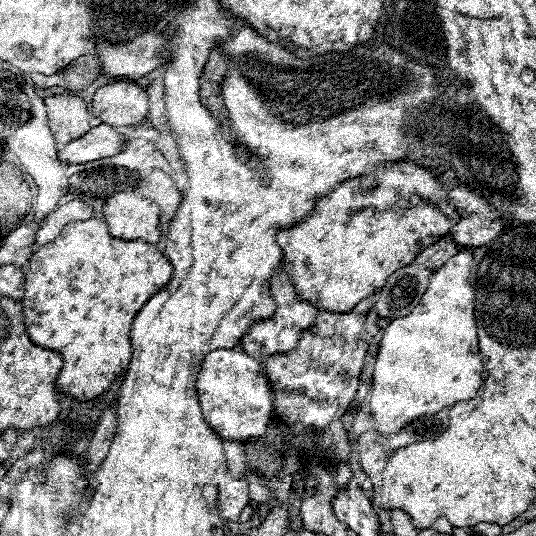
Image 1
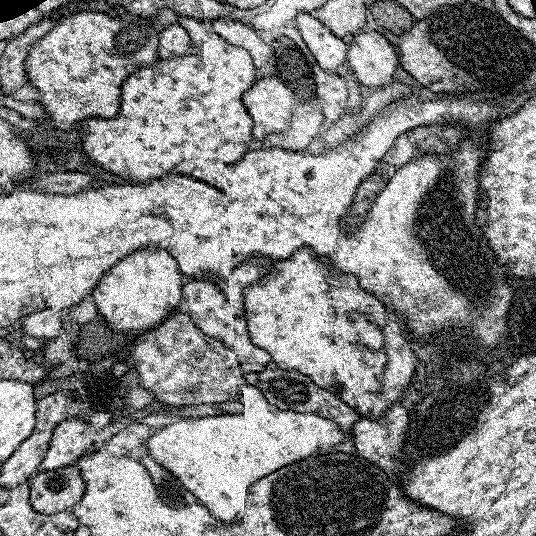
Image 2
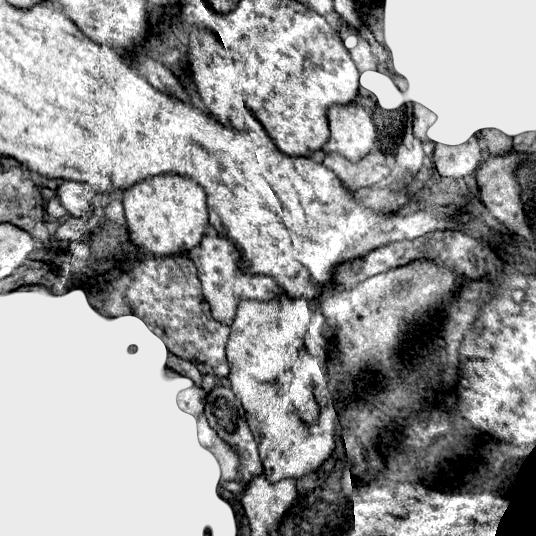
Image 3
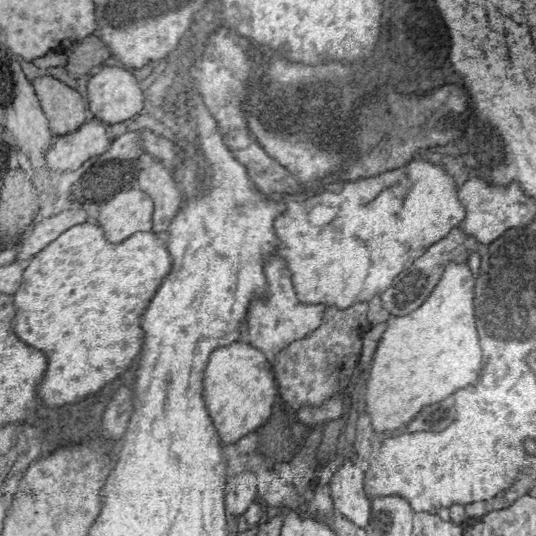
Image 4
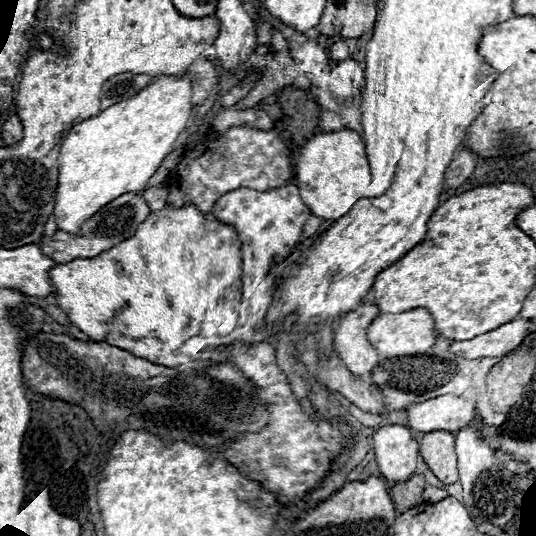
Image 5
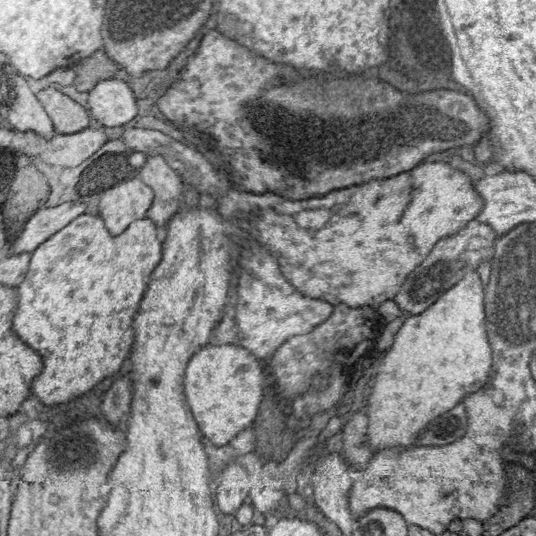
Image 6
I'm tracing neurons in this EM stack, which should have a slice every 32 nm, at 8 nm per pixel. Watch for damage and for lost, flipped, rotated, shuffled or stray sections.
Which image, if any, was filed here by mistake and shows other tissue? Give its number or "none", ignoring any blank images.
none

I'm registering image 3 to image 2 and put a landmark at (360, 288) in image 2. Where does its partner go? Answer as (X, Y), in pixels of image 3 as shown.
(318, 331)

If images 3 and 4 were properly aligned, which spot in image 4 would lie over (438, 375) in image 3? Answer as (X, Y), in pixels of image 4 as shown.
(341, 75)

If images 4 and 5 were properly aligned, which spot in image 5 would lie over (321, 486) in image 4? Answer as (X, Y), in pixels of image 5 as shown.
(262, 47)

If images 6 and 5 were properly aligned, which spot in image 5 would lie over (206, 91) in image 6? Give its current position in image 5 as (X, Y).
(304, 444)

